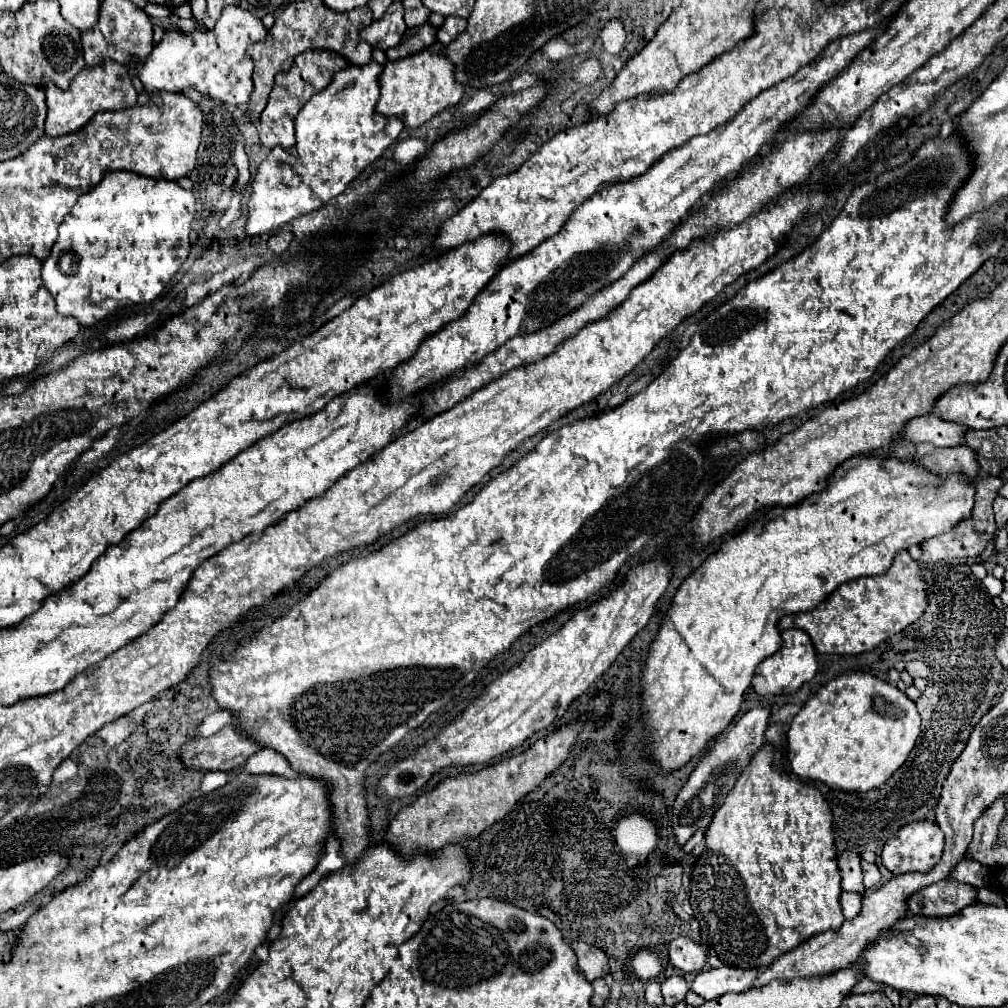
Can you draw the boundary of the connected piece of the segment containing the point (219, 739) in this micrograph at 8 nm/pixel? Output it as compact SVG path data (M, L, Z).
M228 724L210 738L186 742L178 756L184 766L192 770L234 770L258 750L262 750L262 746L242 738L234 726Z

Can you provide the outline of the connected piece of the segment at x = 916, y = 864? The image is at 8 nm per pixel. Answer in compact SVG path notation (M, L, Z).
M910 822L882 850L882 864L894 874L928 872L942 856L944 834L936 822Z

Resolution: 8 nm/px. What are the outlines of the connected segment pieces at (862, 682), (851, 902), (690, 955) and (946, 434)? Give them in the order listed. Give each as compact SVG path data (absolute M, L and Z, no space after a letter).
M846 672L824 684L816 694L812 694L794 716L786 732L786 758L792 772L800 778L820 780L832 788L848 792L868 792L884 784L906 762L918 734L920 714L916 710L916 704L904 692L900 692L886 680L874 678L868 672Z
M842 892L842 896L840 896L840 906L842 906L844 918L850 920L850 918L854 918L854 914L858 914L858 910L862 910L862 896L860 896L860 894Z
M678 938L678 942L670 942L668 952L670 952L670 962L680 972L700 972L706 964L704 948L690 938Z
M926 414L910 420L906 424L902 438L914 444L930 442L934 446L960 446L966 442L966 432L968 432L968 426L948 422L934 414Z

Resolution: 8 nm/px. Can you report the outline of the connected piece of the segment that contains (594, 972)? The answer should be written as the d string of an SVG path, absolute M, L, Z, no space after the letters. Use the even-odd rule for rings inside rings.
M574 942L572 950L578 956L578 966L582 968L586 980L592 982L594 978L606 976L610 972L608 956L600 948L594 948L592 944L584 944L584 942Z

